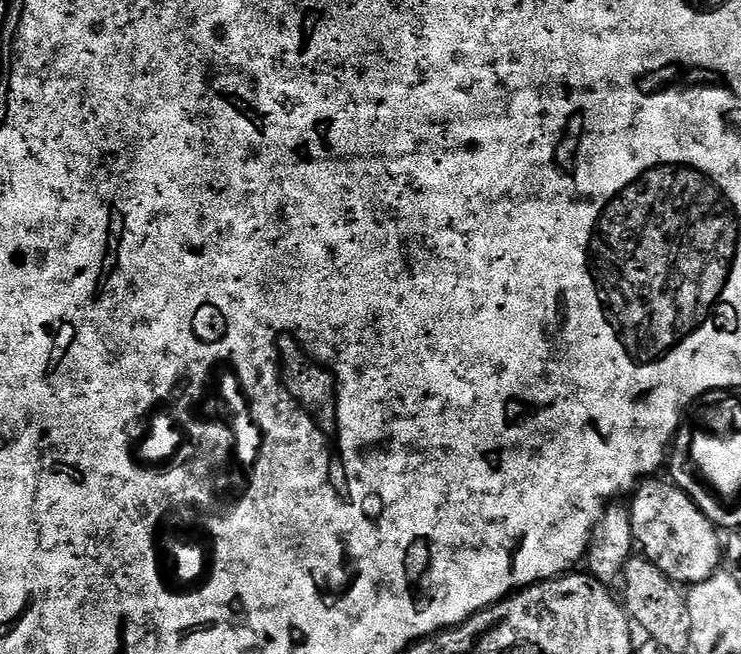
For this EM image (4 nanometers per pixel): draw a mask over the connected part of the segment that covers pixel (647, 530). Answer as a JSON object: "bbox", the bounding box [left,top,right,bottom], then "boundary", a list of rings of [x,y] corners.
{"bbox":[631,478,721,584],"boundary":[[[649,478],[643,481],[631,497],[633,541],[638,545],[644,559],[654,562],[658,570],[662,570],[662,574],[666,574],[677,584],[701,584],[706,578],[721,571],[721,533],[708,519],[708,515],[678,485],[667,479],[660,479]]]}

